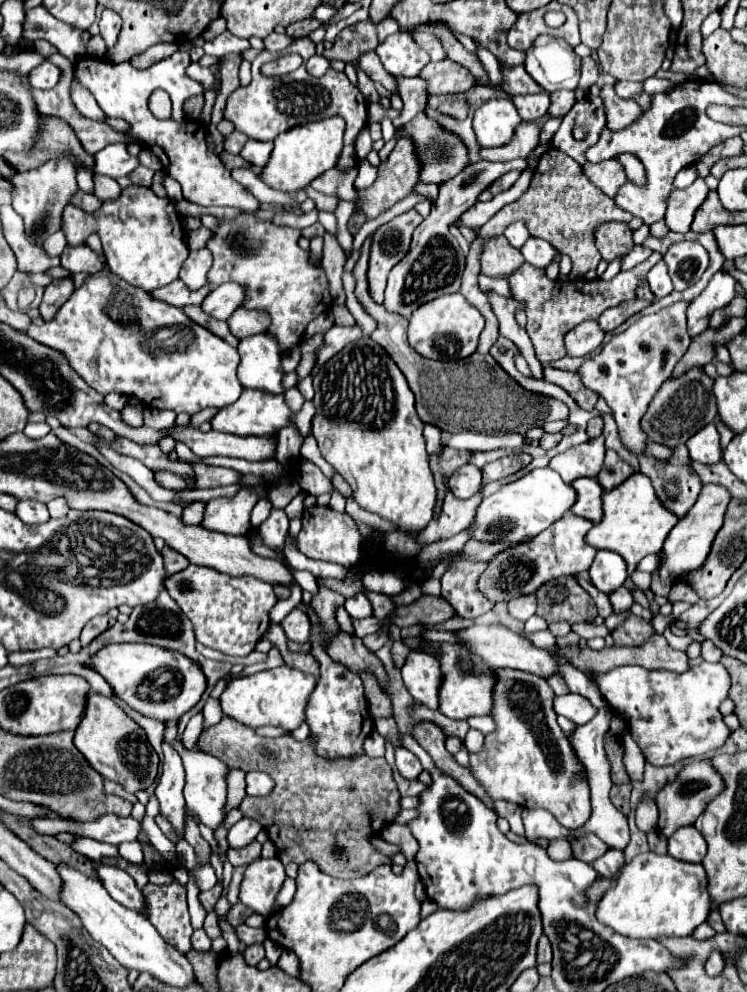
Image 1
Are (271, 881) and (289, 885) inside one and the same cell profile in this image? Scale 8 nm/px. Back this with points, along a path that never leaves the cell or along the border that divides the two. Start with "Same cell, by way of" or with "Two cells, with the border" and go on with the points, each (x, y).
Two cells, with the border (274, 911), (273, 906), (276, 895), (280, 892), (287, 878)

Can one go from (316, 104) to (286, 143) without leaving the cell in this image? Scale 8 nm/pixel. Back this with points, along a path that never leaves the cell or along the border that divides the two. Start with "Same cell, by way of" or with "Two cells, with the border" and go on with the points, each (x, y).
Two cells, with the border (273, 142), (278, 135), (298, 125), (305, 125), (314, 121), (329, 119), (330, 117), (339, 117), (345, 122), (344, 134)

